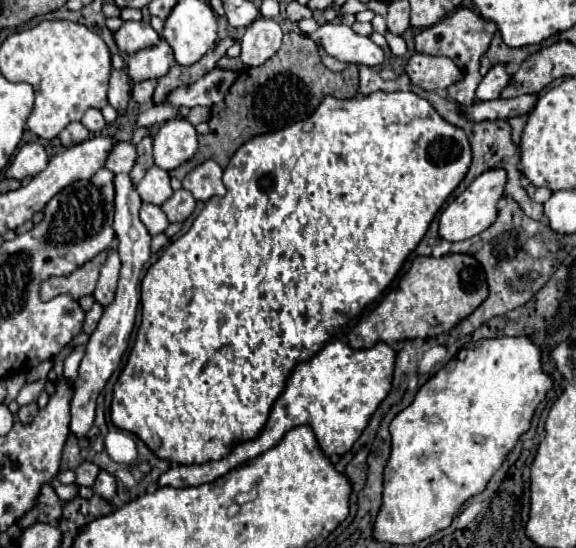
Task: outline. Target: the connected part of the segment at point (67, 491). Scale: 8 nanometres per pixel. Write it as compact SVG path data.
M67 484L67 486L55 488L55 492L57 492L57 496L59 496L63 502L69 502L69 500L73 500L73 498L79 496L79 486L77 486L77 484Z

